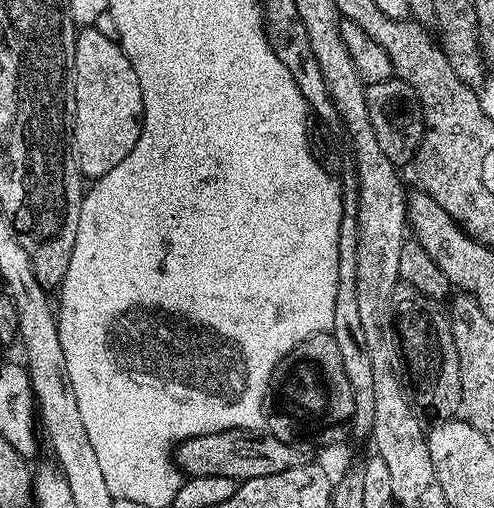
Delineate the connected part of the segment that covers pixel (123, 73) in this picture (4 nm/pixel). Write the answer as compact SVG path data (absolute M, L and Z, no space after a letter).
M94 27L81 28L76 35L70 62L70 101L74 106L70 117L70 149L75 164L85 178L106 175L106 171L118 167L134 151L134 143L140 138L144 104L142 87L130 59L113 38Z

